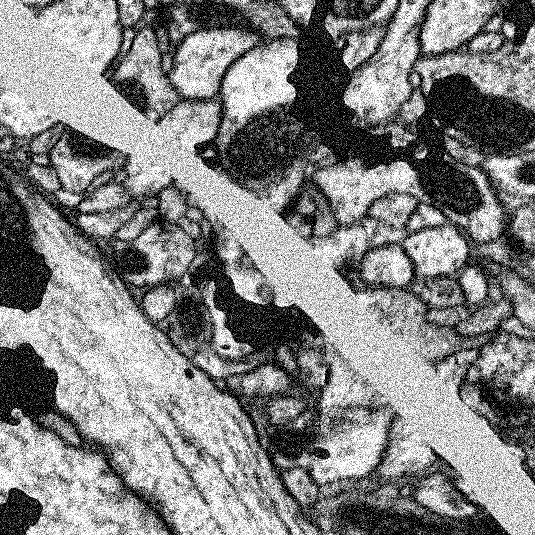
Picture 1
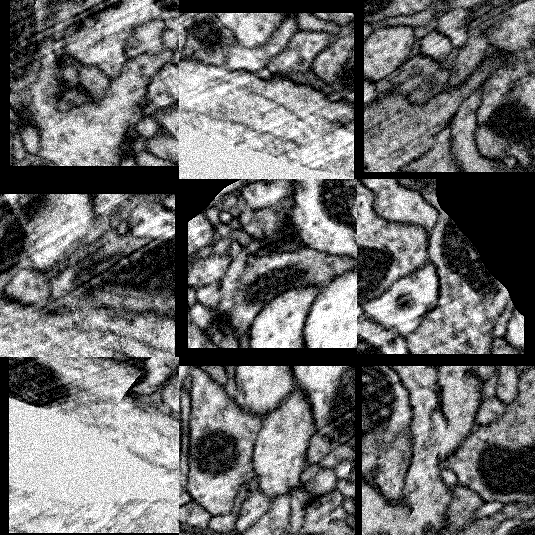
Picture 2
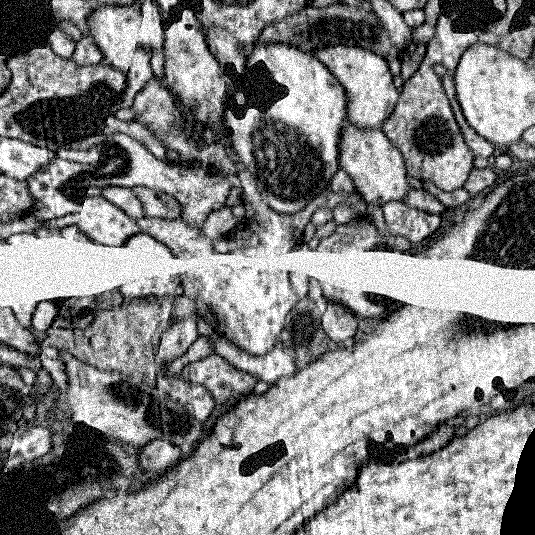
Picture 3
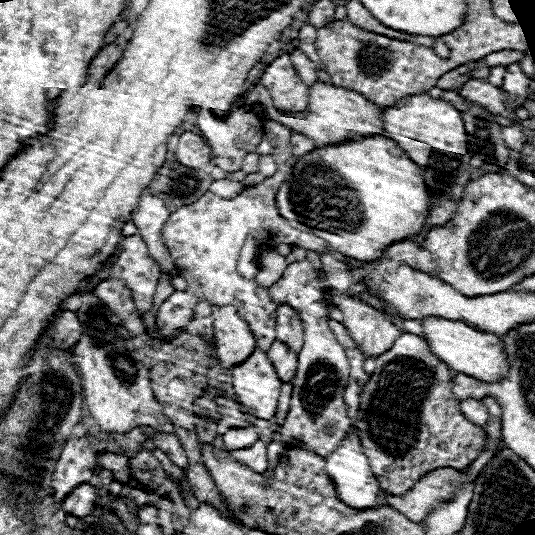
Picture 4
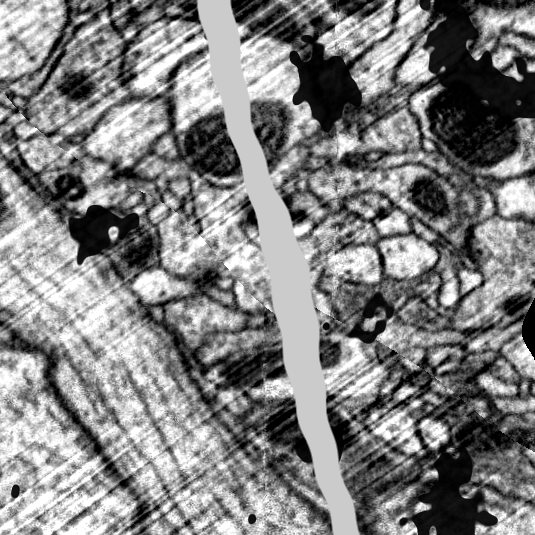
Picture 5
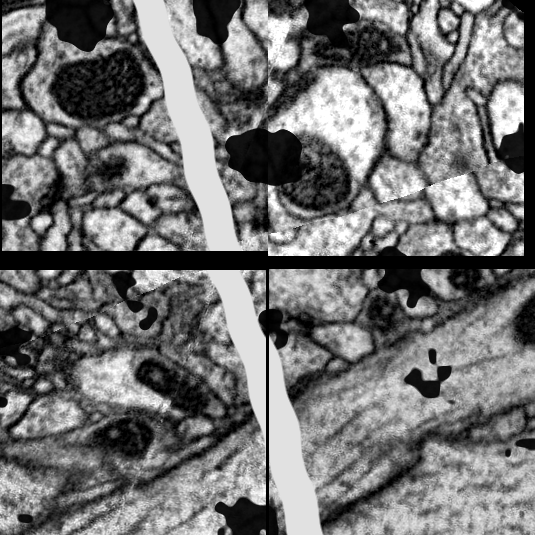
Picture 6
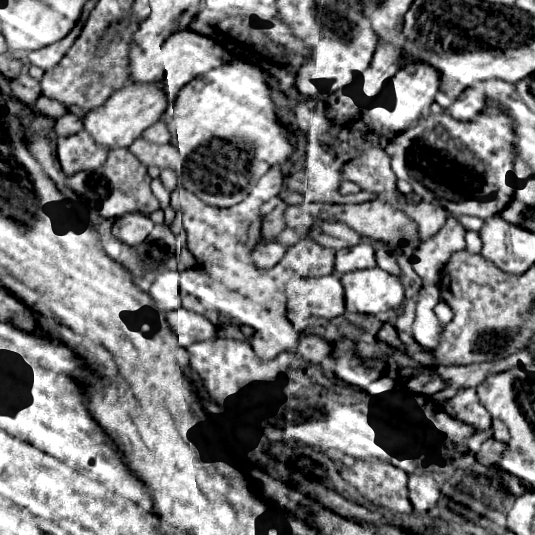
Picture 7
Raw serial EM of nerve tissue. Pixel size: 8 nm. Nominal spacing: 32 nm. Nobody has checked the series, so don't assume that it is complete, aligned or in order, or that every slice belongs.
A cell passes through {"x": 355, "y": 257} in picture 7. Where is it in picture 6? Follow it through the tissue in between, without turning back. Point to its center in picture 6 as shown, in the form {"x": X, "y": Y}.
{"x": 136, "y": 204}

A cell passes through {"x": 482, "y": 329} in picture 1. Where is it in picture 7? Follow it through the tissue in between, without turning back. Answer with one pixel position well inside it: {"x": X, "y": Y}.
{"x": 494, "y": 314}

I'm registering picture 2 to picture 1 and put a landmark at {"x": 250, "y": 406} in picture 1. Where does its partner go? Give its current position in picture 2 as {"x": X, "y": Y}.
{"x": 302, "y": 76}

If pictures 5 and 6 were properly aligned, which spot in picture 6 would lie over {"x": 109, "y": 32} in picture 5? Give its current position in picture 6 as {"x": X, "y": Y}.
{"x": 448, "y": 100}

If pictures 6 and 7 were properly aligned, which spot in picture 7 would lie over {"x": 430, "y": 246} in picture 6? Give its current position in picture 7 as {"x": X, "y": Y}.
{"x": 123, "y": 177}

